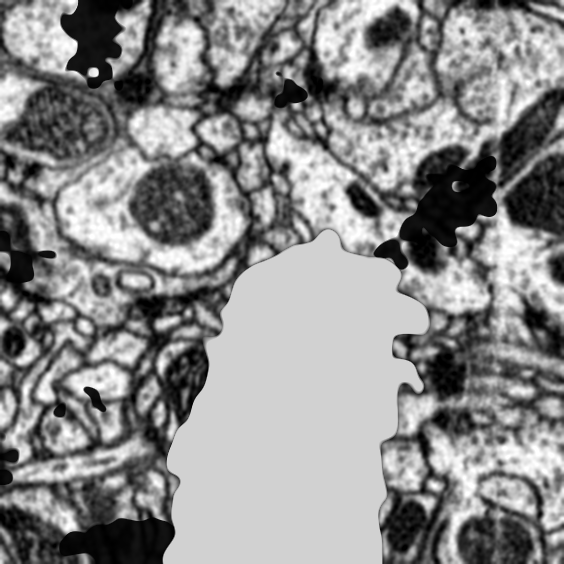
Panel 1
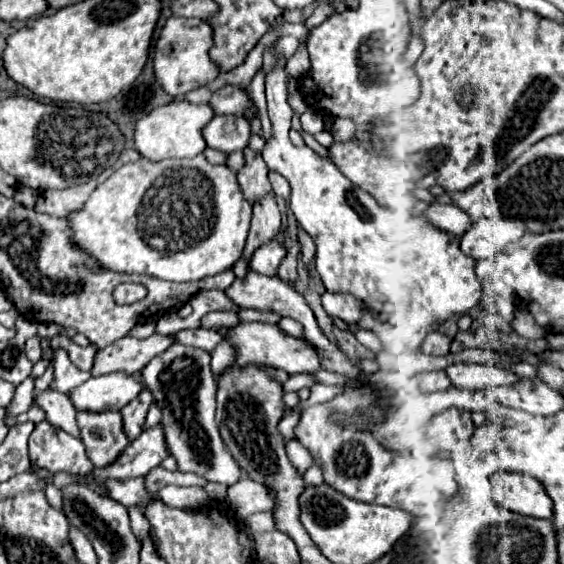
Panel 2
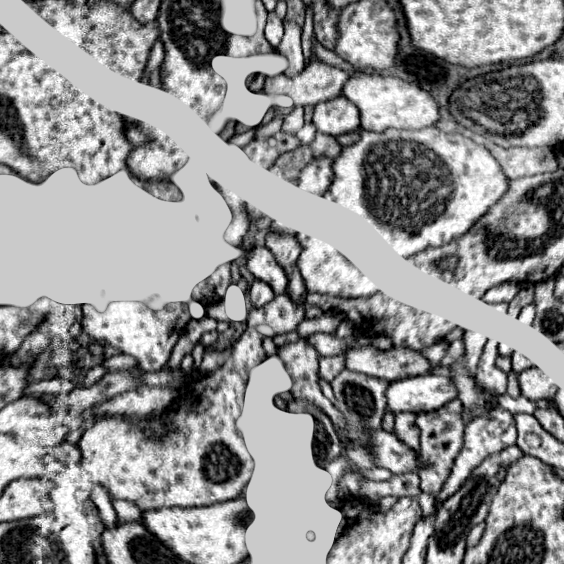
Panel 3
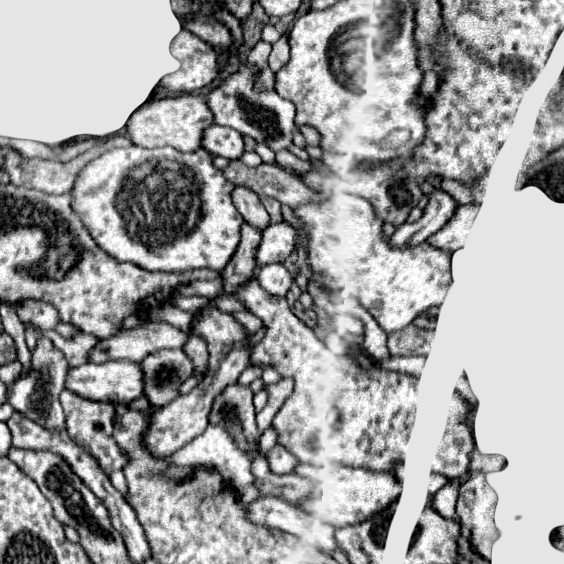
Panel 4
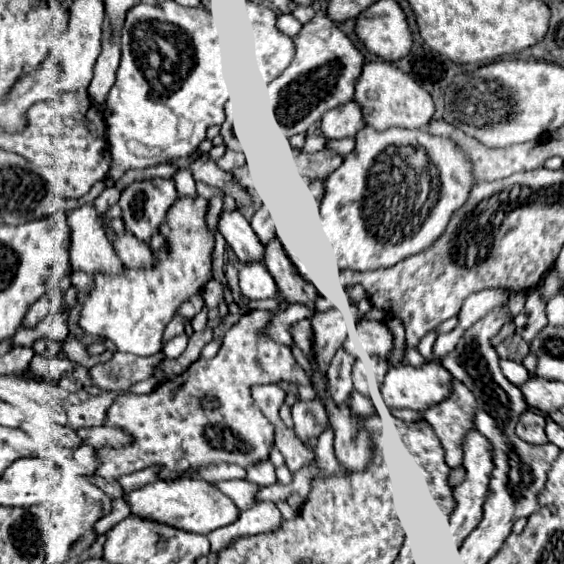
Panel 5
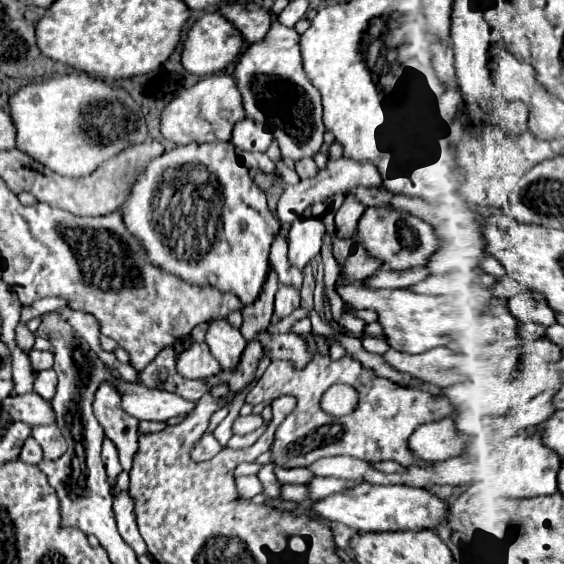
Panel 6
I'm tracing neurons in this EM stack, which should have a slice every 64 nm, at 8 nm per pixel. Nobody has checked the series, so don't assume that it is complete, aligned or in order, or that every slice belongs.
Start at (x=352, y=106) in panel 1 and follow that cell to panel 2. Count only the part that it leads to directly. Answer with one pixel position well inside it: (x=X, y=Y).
(x=343, y=128)

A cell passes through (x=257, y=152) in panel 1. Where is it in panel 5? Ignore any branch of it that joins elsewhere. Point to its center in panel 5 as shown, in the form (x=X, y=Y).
(x=263, y=222)

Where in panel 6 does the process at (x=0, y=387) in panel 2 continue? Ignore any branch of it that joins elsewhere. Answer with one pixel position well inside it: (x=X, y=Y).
(x=32, y=409)

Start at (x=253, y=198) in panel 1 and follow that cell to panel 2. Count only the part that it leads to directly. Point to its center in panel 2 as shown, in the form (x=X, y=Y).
(x=266, y=216)

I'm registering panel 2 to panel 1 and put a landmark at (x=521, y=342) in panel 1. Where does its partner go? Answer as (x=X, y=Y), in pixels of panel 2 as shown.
(x=511, y=334)

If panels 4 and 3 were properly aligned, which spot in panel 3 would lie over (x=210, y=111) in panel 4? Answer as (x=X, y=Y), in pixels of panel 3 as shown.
(x=338, y=84)

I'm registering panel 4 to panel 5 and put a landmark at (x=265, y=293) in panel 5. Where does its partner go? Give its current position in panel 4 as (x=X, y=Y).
(x=268, y=290)

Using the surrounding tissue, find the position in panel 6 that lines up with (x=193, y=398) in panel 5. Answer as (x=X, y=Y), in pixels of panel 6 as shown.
(x=357, y=395)

